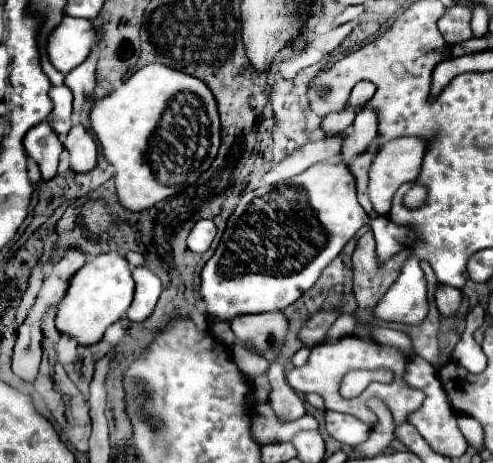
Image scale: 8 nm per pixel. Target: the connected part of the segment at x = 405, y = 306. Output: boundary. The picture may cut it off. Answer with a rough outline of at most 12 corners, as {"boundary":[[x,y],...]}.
{"boundary":[[409,264],[377,302],[375,316],[419,324],[427,316],[427,280]]}

